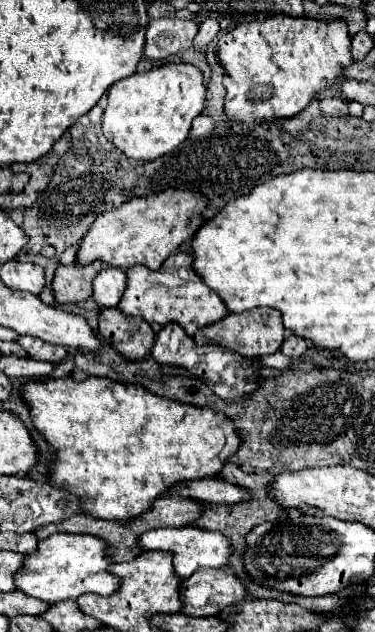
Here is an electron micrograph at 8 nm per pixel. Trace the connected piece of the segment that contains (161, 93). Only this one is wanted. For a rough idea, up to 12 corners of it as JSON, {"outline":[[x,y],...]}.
{"outline":[[166,63],[114,83],[102,131],[124,155],[174,151],[206,103]]}

